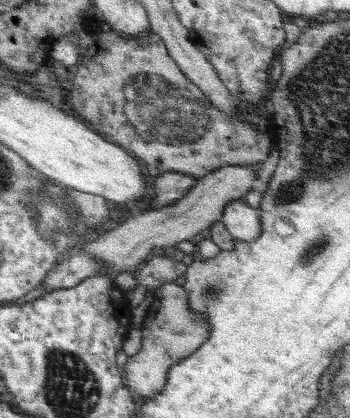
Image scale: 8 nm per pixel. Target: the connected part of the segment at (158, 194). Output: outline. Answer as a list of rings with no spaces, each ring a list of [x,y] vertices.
[[[167,171],[163,175],[154,178],[152,182],[152,194],[149,199],[151,208],[161,208],[176,203],[183,199],[188,190],[199,180],[187,176],[186,173]]]

